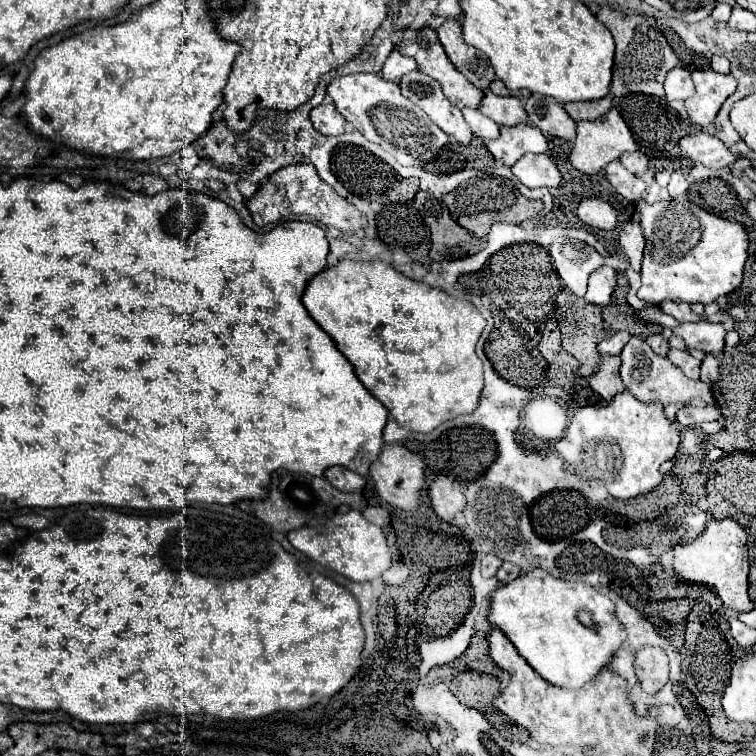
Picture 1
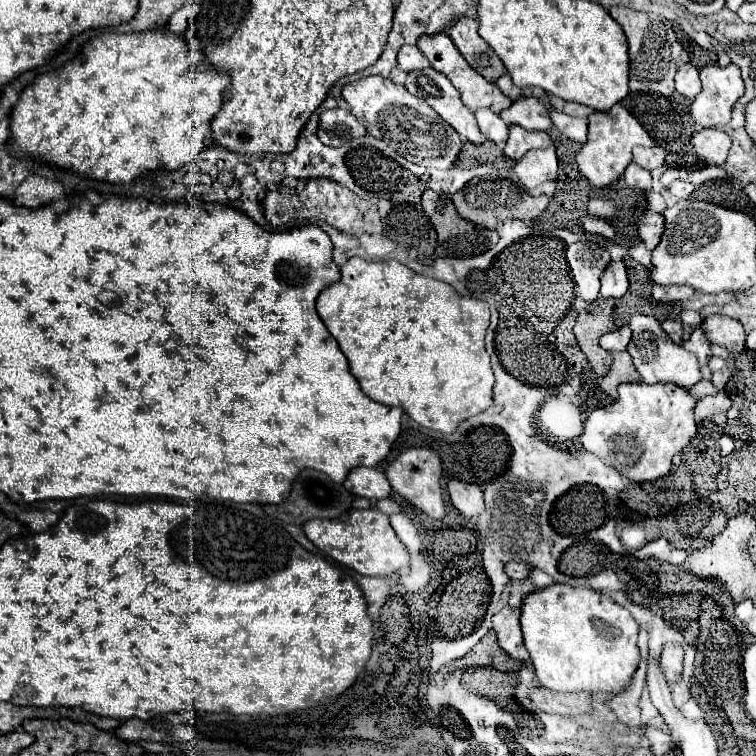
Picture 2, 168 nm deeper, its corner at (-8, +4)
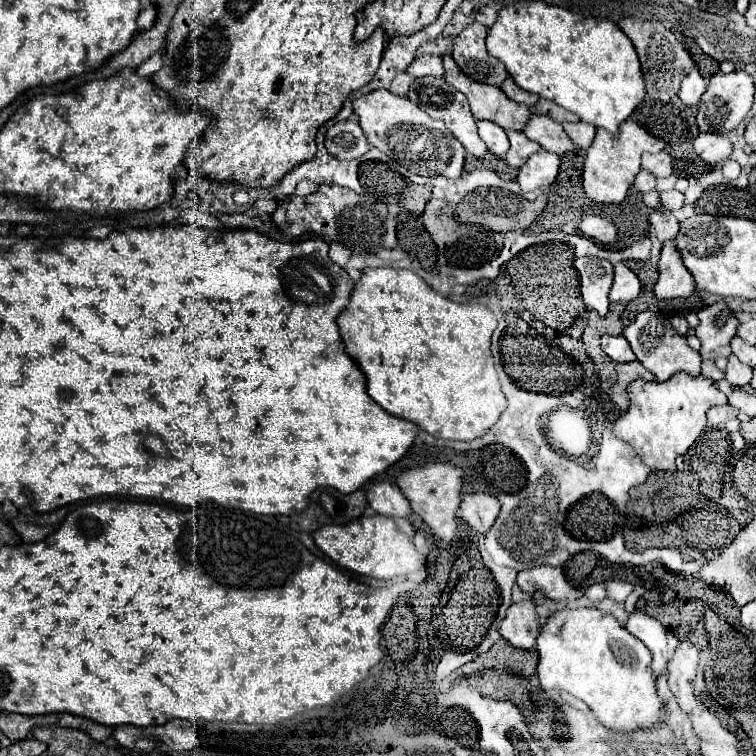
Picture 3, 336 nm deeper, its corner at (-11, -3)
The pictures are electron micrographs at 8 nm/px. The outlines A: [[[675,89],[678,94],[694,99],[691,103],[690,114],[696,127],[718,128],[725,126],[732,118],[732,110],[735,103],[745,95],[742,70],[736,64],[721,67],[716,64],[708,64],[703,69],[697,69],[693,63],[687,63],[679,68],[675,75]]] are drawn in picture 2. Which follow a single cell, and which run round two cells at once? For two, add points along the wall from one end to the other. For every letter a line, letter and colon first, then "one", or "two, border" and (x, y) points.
A: two, border (700, 69), (701, 88), (694, 99)

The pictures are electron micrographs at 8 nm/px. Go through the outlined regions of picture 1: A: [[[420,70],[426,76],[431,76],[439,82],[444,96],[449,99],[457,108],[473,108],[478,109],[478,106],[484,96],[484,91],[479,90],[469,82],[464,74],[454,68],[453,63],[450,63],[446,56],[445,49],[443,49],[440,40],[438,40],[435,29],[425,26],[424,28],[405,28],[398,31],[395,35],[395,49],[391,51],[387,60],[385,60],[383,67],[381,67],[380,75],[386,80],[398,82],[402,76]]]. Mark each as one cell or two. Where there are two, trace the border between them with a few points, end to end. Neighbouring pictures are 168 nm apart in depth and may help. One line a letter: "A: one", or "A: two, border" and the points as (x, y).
A: two, border (395, 49), (403, 55), (410, 57), (416, 64), (416, 69)

